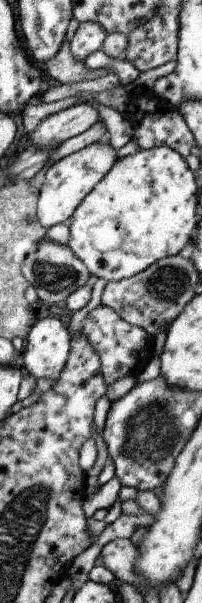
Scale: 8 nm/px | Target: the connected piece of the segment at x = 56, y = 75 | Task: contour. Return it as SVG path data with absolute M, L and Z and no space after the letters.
M74 18L69 21L65 31L65 40L61 43L57 54L43 64L43 69L50 79L60 84L71 84L83 80L93 80L107 75L109 72L106 68L87 70L84 63L75 61L69 51L69 40L75 34L79 27L79 22Z

